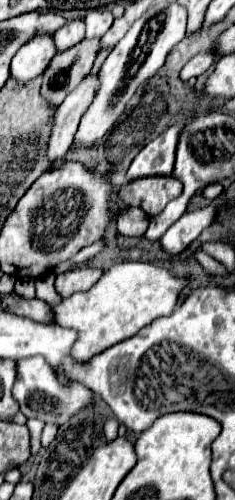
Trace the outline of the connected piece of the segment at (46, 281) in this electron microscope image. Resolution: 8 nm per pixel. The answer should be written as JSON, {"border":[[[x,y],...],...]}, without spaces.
{"border":[[[46,274],[35,279],[35,289],[37,298],[47,302],[49,305],[61,303],[62,297],[55,290],[55,276]]]}

